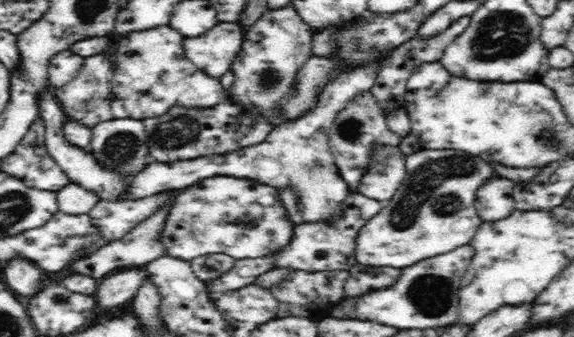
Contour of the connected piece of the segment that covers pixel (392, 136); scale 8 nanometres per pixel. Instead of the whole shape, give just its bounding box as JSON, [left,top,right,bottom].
[328,90,402,192]

